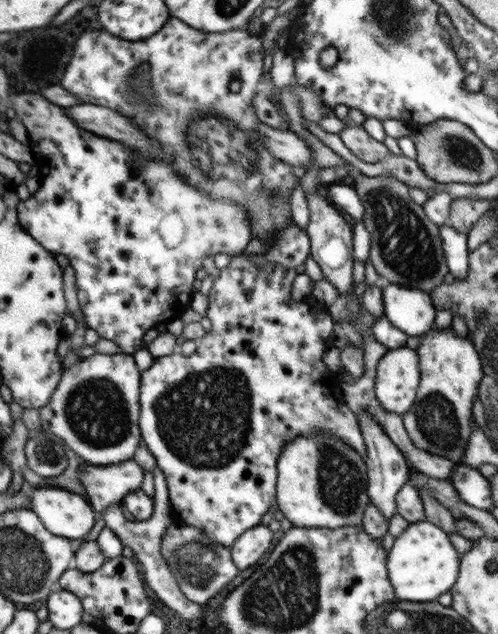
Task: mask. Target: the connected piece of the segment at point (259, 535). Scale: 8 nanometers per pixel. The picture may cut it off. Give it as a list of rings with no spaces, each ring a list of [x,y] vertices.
[[[262,524],[246,530],[230,547],[234,565],[240,571],[253,566],[269,550],[273,542],[273,533],[267,525]]]

